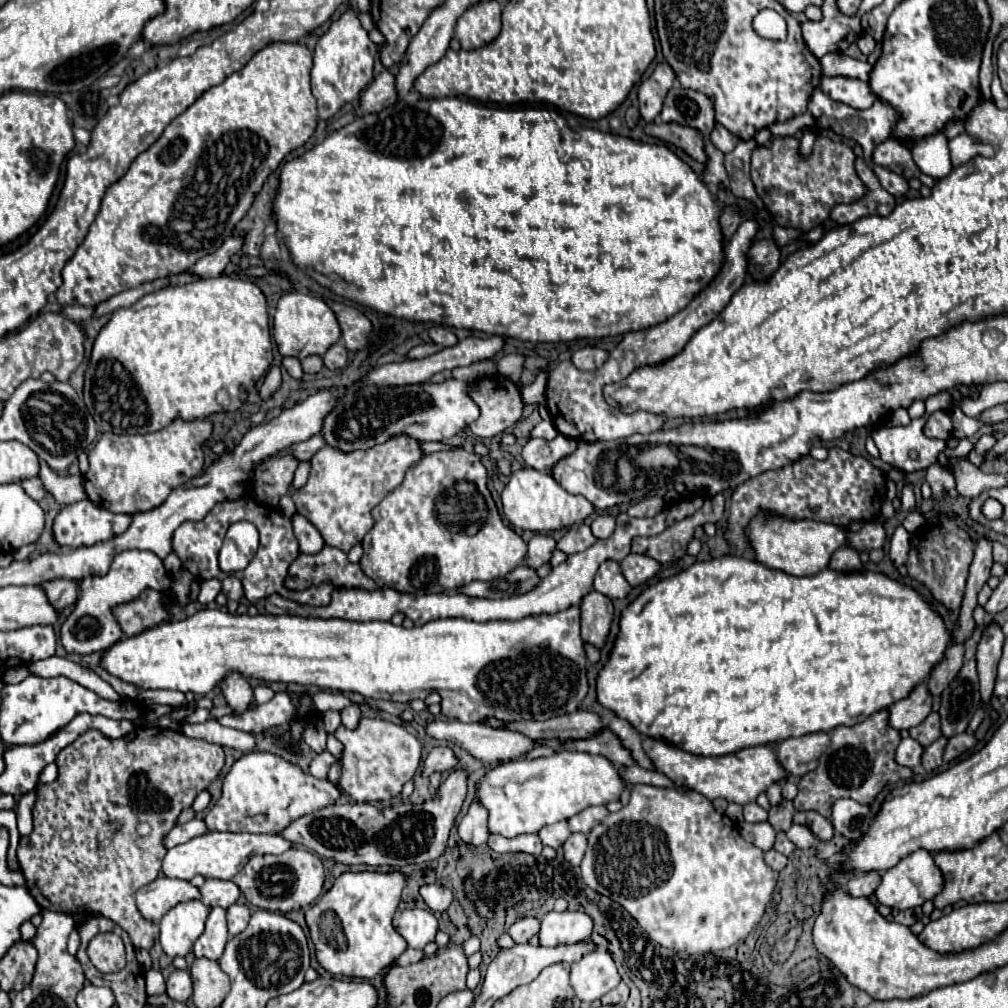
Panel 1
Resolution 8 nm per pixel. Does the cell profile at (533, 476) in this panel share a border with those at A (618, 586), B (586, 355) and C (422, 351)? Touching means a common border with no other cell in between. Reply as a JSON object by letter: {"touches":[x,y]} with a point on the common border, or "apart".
{"A":"apart","B":"apart","C":"apart"}

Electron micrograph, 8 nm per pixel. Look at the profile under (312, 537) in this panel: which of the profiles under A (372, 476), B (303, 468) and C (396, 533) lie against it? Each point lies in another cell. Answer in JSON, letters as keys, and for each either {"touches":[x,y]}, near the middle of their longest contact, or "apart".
{"A":{"touches":[313,525]},"B":"apart","C":"apart"}

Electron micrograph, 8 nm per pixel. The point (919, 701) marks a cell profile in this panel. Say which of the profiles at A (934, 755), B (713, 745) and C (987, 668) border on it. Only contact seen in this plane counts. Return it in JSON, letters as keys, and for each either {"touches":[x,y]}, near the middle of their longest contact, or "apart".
{"A":"apart","B":{"touches":[907,694]},"C":"apart"}

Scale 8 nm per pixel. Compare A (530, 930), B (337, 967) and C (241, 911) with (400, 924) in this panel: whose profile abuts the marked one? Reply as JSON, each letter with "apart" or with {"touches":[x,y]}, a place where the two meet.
{"A":"apart","B":{"touches":[398,931]},"C":"apart"}

